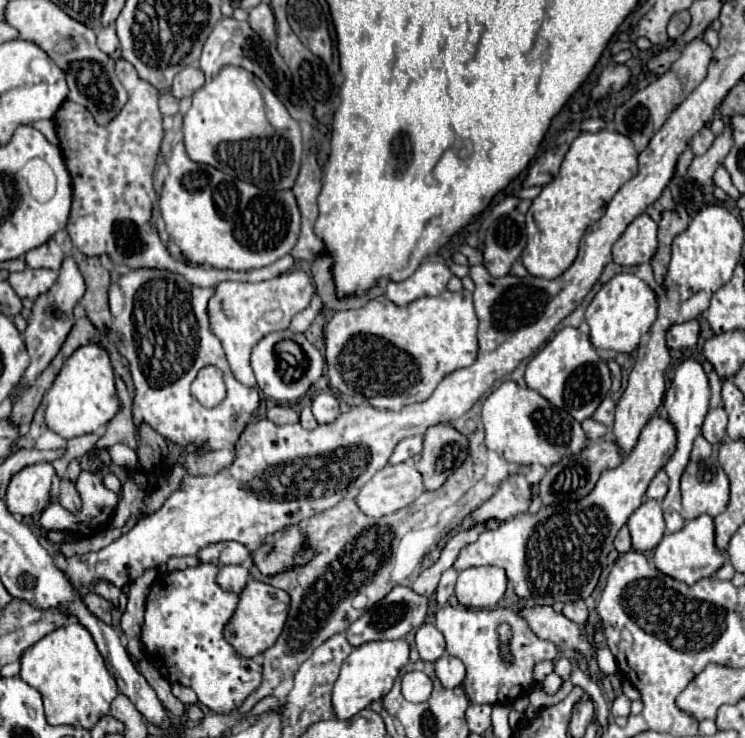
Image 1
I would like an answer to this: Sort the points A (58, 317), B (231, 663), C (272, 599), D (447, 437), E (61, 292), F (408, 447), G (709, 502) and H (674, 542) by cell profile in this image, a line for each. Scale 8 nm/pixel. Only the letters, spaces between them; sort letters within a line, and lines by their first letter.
A E
B
C
D
F
G
H

